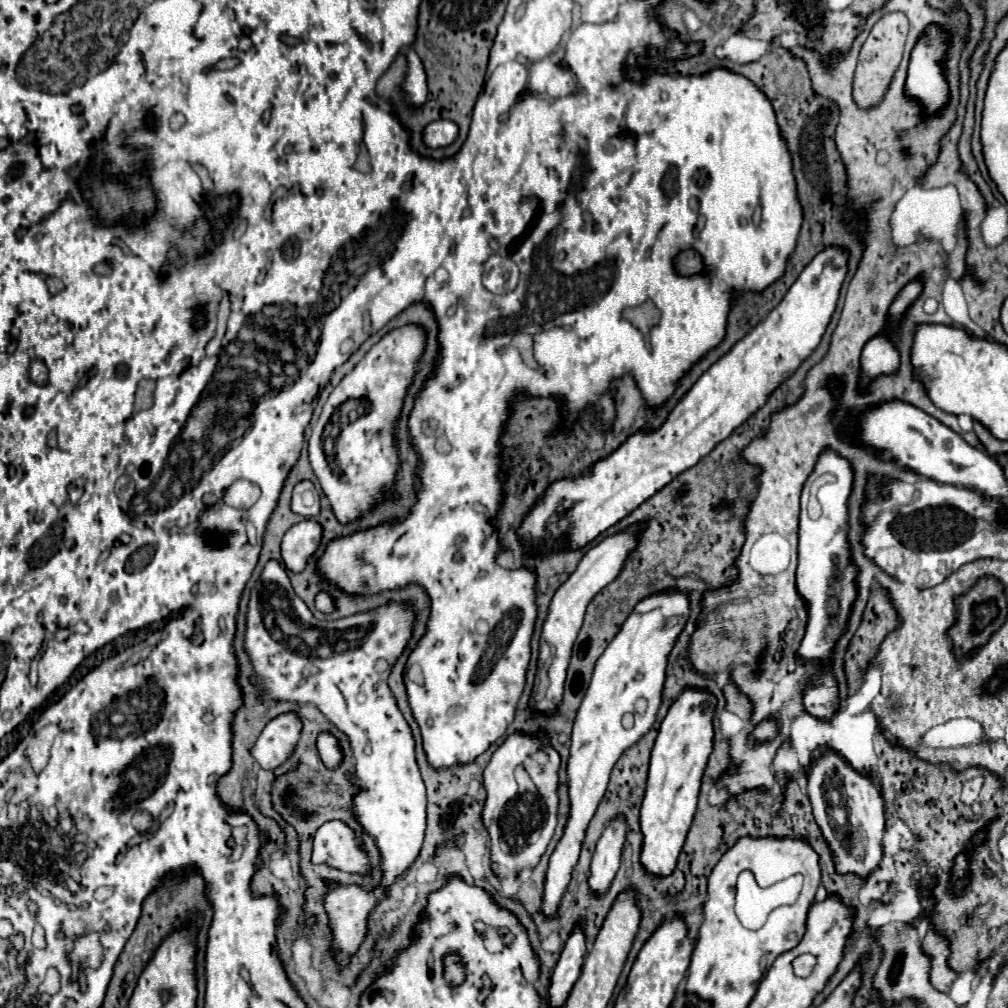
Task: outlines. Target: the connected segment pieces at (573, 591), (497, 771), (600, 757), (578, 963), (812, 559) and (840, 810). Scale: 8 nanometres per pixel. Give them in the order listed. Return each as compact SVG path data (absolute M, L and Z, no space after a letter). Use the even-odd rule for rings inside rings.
M632 523L626 529L602 539L598 545L588 549L586 555L580 559L576 571L556 591L556 595L550 603L550 609L548 609L548 617L546 617L546 623L544 623L544 629L542 629L542 637L540 637L540 659L538 659L534 695L532 695L532 701L530 701L530 707L534 711L554 713L556 705L562 701L566 669L568 669L568 663L570 663L572 645L574 645L576 635L582 627L584 611L586 611L588 603L592 601L592 597L600 589L604 589L608 583L612 583L612 579L616 579L620 575L624 563L628 561L628 555L632 551L636 551L640 535L644 533L644 527L646 527L646 523Z
M540 729L540 733L534 735L524 735L522 731L514 731L510 733L504 743L494 751L490 763L484 769L484 787L488 791L486 797L486 805L482 811L482 819L484 825L490 831L490 839L492 839L492 863L494 863L494 871L504 879L510 871L522 871L526 867L534 867L542 853L546 851L552 835L554 835L554 827L556 827L556 813L558 813L558 769L560 769L560 755L554 751L552 759L546 765L538 765L536 761L532 761L532 751L546 739L546 731ZM522 763L536 787L536 793L520 793L518 783L514 779L514 767Z
M676 589L656 591L644 597L634 607L630 617L622 625L620 633L610 641L606 651L596 661L592 683L578 709L574 729L572 729L572 747L570 747L570 759L568 759L570 819L560 843L556 845L550 857L550 865L546 873L542 909L548 917L556 915L558 911L560 899L570 883L570 873L580 855L584 831L604 797L614 763L628 747L632 747L642 735L646 735L656 721L656 713L662 703L668 655L674 643L678 641L688 621L688 615L690 615L688 593L682 593ZM626 713L634 715L632 729L624 729L620 723Z
M578 923L572 929L568 941L564 943L562 955L556 963L554 973L552 973L552 983L550 983L550 989L548 989L552 1007L562 1007L566 1003L568 993L574 987L578 975L580 975L584 953L586 953L586 935L584 935L582 925Z
M828 449L820 453L814 471L804 483L800 497L800 531L798 531L798 571L796 591L808 603L808 623L804 637L796 649L796 663L808 665L818 661L818 677L802 691L804 709L814 719L832 719L840 707L838 681L832 675L832 649L846 633L852 603L856 601L858 567L852 563L852 547L848 543L848 497L854 485L852 463Z
M824 751L806 775L806 791L814 809L814 817L822 829L824 839L830 843L836 871L858 873L870 877L882 861L884 837L884 801L870 775L852 769L836 751Z

